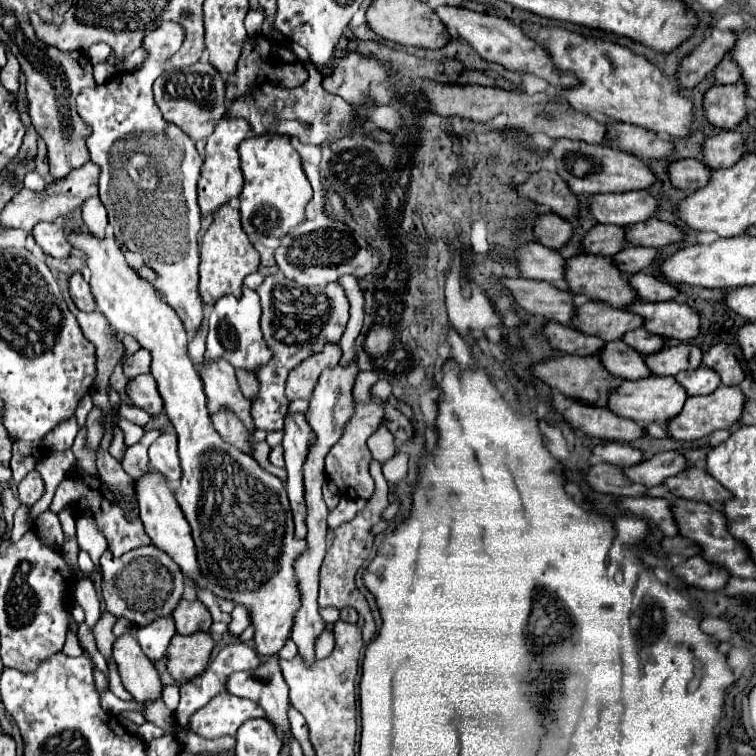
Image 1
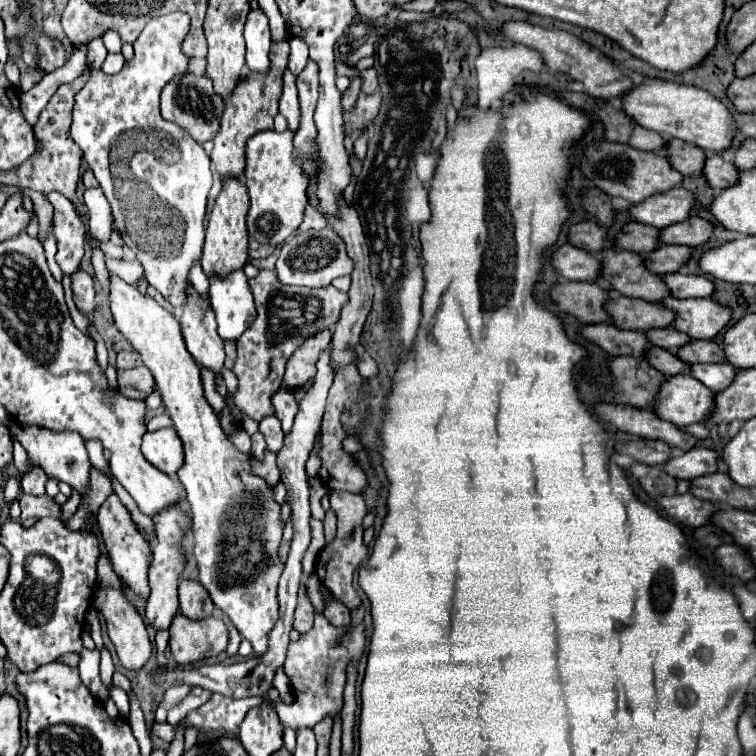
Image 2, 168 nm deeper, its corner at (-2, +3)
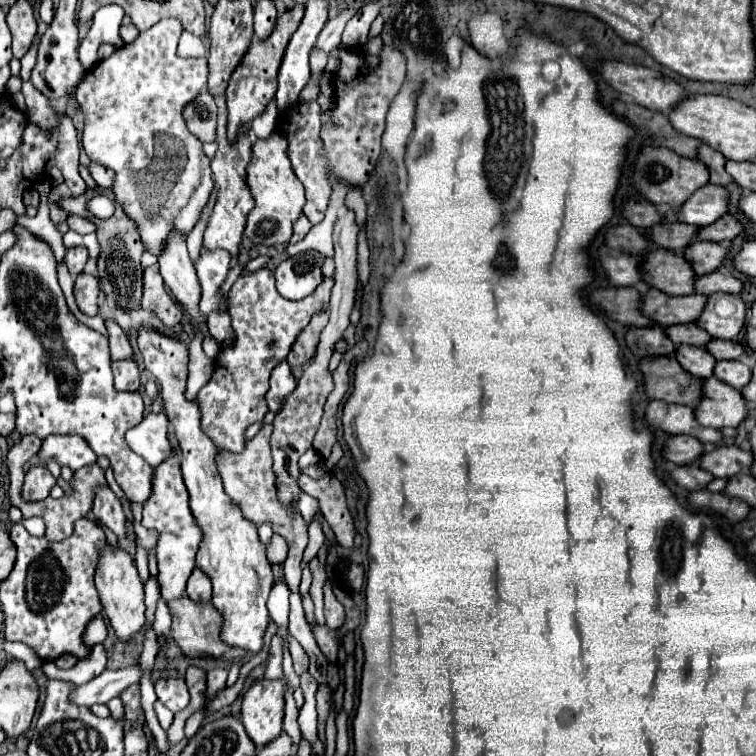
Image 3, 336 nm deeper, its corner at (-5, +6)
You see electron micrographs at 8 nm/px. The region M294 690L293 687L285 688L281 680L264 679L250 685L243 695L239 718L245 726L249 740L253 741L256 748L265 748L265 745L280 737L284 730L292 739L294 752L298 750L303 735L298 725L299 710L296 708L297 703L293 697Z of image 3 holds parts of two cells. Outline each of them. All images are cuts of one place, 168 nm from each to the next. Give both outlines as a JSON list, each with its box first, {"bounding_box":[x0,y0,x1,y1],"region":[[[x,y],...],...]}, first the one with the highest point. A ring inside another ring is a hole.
[{"bounding_box":[239,679,285,748],"region":[[[264,679],[250,685],[243,695],[239,718],[256,748],[265,748],[281,736],[285,691],[281,680]]]},{"bounding_box":[283,687,303,752],"region":[[[288,687],[284,694],[283,730],[291,737],[294,752],[296,752],[300,746],[300,741],[303,739],[303,735],[298,725],[299,710],[296,708],[297,703],[295,703],[293,697],[294,690],[293,687]]]}]

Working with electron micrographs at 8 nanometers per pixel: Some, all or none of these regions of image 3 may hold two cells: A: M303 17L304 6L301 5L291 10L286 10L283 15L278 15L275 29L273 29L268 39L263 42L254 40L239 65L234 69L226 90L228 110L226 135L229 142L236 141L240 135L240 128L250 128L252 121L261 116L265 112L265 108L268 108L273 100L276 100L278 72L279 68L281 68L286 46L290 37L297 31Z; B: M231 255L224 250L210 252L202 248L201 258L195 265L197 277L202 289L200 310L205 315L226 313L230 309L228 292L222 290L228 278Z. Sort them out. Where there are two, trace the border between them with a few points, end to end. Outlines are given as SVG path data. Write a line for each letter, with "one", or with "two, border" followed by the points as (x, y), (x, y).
A: one
B: one

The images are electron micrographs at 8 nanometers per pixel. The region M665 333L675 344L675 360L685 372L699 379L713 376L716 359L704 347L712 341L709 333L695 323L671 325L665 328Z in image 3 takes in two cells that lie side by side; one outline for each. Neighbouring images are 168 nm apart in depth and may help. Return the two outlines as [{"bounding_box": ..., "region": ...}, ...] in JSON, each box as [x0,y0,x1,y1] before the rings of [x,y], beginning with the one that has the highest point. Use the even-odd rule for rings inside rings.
[{"bounding_box":[665,323,712,347],"region":[[[695,323],[671,325],[665,328],[666,337],[671,340],[675,346],[692,345],[704,347],[712,341],[709,333],[700,329]]]},{"bounding_box":[674,345,716,379],"region":[[[677,345],[674,357],[685,372],[693,377],[706,379],[713,376],[716,359],[713,358],[712,353],[705,350],[705,347]]]}]

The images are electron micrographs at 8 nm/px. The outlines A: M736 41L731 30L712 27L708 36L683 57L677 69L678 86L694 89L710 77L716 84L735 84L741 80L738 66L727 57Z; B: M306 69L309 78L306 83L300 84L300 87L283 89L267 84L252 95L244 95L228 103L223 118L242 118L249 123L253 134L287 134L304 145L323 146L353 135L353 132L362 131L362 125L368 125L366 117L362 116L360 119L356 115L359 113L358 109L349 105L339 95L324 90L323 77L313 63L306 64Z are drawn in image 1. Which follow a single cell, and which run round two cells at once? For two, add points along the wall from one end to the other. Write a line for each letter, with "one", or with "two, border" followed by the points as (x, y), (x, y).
A: two, border (726, 56), (715, 66), (710, 76)
B: one

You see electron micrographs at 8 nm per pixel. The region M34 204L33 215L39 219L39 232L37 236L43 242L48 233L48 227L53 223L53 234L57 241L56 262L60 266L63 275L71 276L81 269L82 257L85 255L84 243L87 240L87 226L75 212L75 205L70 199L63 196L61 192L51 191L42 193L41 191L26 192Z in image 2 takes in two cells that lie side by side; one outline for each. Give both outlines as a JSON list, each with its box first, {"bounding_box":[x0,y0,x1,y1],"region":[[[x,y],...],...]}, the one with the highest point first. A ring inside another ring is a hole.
[{"bounding_box":[26,191,53,242],"region":[[[41,191],[26,192],[34,204],[33,215],[35,214],[39,219],[39,232],[37,236],[43,242],[48,233],[48,227],[53,221],[53,206],[47,201],[45,193]]]},{"bounding_box":[45,191,87,276],"region":[[[51,191],[45,193],[45,197],[53,206],[53,234],[57,241],[56,262],[63,275],[71,276],[81,269],[87,226],[77,216],[74,203],[61,192]]]}]

